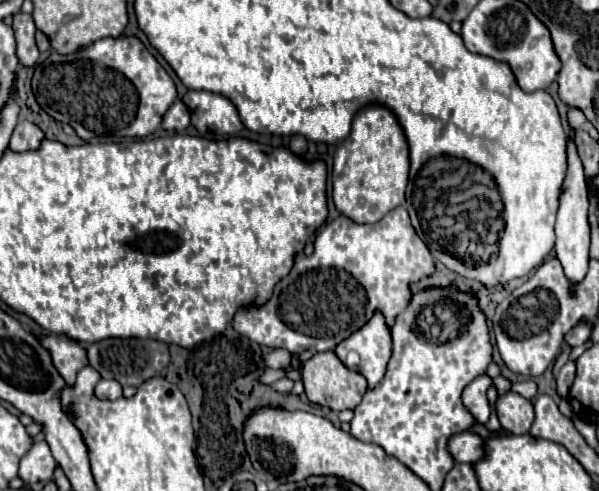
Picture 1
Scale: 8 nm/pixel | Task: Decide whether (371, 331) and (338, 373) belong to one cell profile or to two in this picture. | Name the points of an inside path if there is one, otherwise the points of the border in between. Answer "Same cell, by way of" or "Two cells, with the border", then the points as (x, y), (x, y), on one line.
Two cells, with the border (334, 350), (337, 357), (351, 371), (356, 371), (365, 376), (368, 389)

